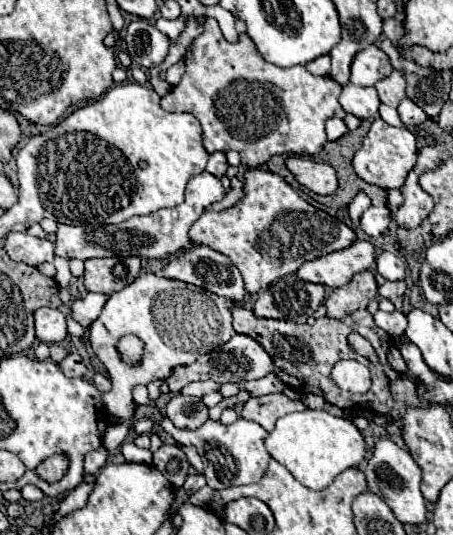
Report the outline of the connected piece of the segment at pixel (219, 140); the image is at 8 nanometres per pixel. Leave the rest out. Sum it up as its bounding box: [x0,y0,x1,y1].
[160,18,344,168]

